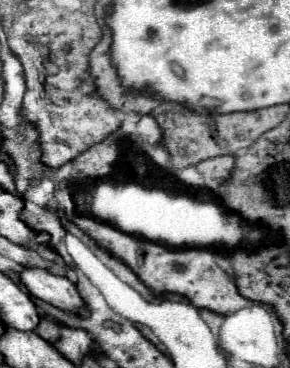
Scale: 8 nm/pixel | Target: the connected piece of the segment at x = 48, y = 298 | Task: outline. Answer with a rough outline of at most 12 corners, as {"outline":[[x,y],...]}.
{"outline":[[24,266],[20,284],[60,310],[84,306],[64,276]]}

